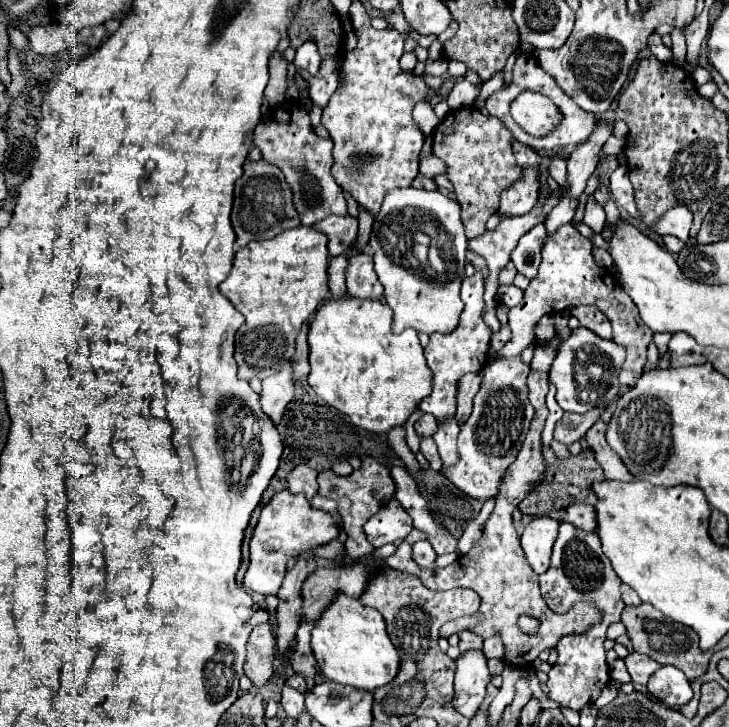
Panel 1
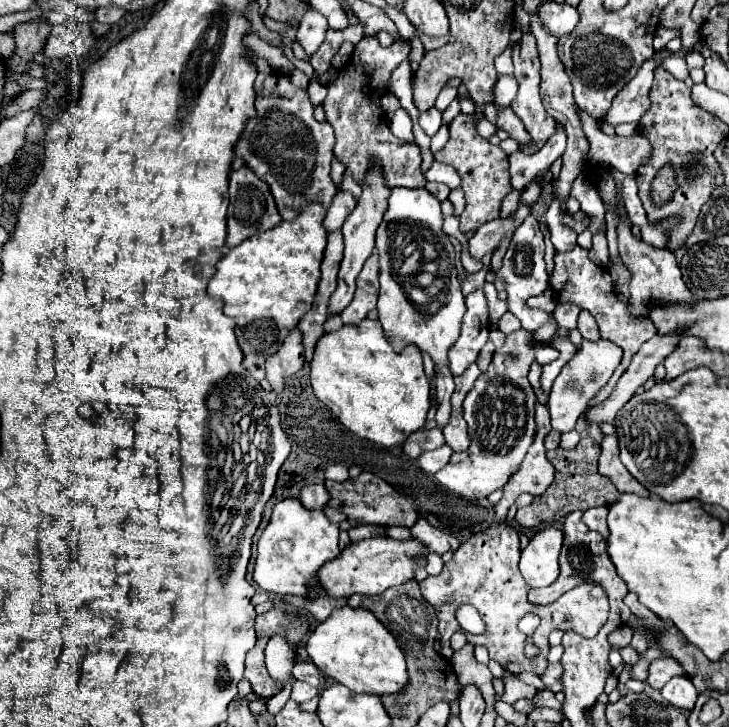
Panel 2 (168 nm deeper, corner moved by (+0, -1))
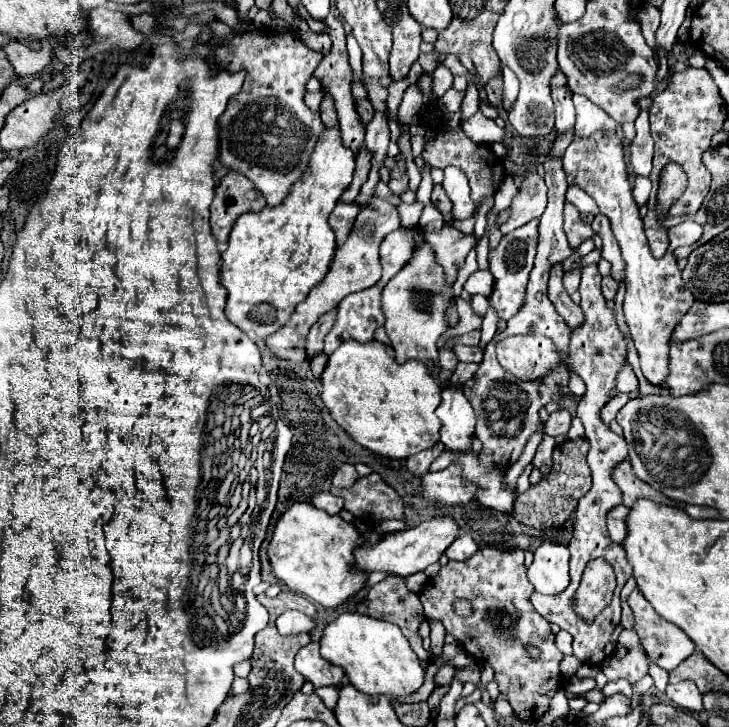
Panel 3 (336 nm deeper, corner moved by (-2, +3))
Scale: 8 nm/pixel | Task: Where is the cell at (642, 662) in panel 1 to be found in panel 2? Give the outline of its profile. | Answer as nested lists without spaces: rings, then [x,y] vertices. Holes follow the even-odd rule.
[[[656,659],[656,661],[650,663],[650,673],[648,673],[648,681],[646,683],[652,689],[660,691],[676,675],[688,677],[686,671],[682,669],[682,665],[678,665],[678,661],[674,661],[674,659]]]

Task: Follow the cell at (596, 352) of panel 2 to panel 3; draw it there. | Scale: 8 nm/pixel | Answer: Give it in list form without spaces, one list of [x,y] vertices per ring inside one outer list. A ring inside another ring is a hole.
[[[560,407],[558,411],[550,413],[550,419],[546,421],[546,427],[544,427],[544,433],[556,437],[556,435],[562,435],[562,433],[568,433],[570,429],[570,421],[572,421],[572,415],[568,409]]]

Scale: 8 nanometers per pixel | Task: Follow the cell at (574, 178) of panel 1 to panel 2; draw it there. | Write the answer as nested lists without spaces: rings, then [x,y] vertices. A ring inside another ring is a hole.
[[[650,57],[642,63],[642,67],[638,69],[638,75],[630,83],[626,83],[626,87],[616,95],[612,109],[610,109],[608,117],[604,117],[604,121],[612,123],[612,125],[640,121],[640,117],[650,109],[648,93],[652,87],[654,69],[656,69],[654,57]]]

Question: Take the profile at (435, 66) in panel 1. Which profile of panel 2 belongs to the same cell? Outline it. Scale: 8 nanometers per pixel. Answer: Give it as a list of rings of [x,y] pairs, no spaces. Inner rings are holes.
[[[428,109],[428,111],[420,113],[420,127],[424,129],[424,133],[428,137],[436,135],[440,125],[442,125],[442,113],[438,109]]]

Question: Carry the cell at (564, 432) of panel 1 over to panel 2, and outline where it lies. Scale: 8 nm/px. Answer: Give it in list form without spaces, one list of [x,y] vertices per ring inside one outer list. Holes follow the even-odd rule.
[[[670,333],[670,335],[654,335],[650,341],[646,341],[640,347],[640,351],[632,357],[632,363],[620,377],[614,393],[602,405],[598,405],[598,409],[594,409],[594,421],[612,423],[616,413],[626,405],[626,401],[636,393],[636,389],[642,387],[654,375],[654,369],[660,363],[664,363],[664,359],[676,349],[680,339],[682,335]]]

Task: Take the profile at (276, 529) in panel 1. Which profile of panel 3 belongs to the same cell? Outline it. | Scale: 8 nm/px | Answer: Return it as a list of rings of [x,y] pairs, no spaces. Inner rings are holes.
[[[320,491],[312,497],[312,503],[294,503],[278,519],[272,541],[268,545],[270,567],[274,577],[282,581],[288,591],[304,595],[320,603],[322,607],[338,607],[364,587],[366,575],[350,571],[350,565],[354,563],[352,551],[362,545],[362,537],[356,527],[352,527],[352,523],[346,523],[344,519],[340,519],[340,515],[336,515],[344,505],[342,497]],[[320,509],[324,509],[326,513]]]

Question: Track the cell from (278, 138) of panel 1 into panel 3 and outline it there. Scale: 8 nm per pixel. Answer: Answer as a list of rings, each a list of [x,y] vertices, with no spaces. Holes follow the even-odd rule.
[[[272,29],[236,35],[230,45],[216,49],[216,63],[228,71],[246,69],[242,91],[230,99],[220,117],[220,161],[246,175],[266,197],[268,205],[280,205],[288,189],[308,169],[312,149],[326,129],[320,113],[306,107],[306,83],[322,55],[304,47],[296,33],[276,33]]]

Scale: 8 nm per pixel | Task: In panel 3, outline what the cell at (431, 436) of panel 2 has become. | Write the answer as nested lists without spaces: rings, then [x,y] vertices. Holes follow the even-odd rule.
[[[438,441],[432,449],[426,449],[424,453],[416,453],[416,455],[408,457],[408,459],[406,459],[406,465],[408,465],[408,469],[410,469],[412,473],[416,473],[416,475],[422,477],[422,475],[428,473],[430,463],[432,463],[442,451],[444,451],[444,445],[440,445],[440,441]]]

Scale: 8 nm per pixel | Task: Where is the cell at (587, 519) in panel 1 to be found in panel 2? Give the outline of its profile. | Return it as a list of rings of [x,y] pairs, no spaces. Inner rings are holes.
[[[594,507],[594,509],[586,509],[584,511],[584,521],[590,529],[598,531],[604,539],[608,539],[610,531],[606,525],[606,515],[608,515],[608,507]]]

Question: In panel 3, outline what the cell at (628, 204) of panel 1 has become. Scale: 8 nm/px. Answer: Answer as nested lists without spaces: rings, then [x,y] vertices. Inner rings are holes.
[[[636,177],[632,195],[634,195],[634,201],[636,201],[636,203],[642,207],[642,205],[646,203],[648,195],[650,195],[650,181],[648,181],[646,177]]]

